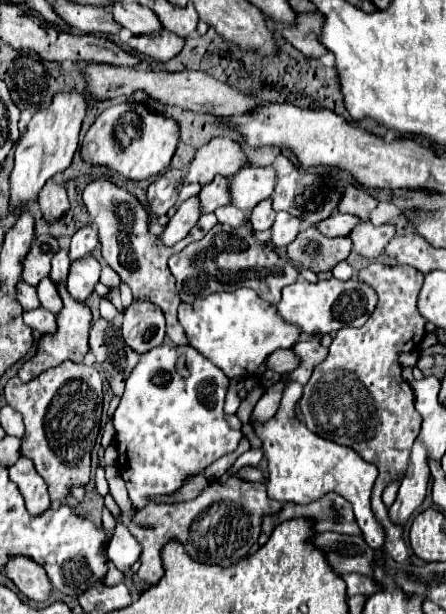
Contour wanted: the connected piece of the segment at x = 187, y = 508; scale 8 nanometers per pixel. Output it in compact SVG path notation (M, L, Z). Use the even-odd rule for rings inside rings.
M232 477L224 483L210 483L196 499L184 503L148 503L142 511L136 511L132 521L138 519L142 527L128 525L130 533L142 543L144 551L140 555L142 567L138 575L158 583L164 575L160 551L168 541L182 541L186 553L206 565L230 567L238 559L246 557L252 545L258 541L262 531L262 521L266 515L274 515L282 509L278 501L272 501L266 495L264 483L252 483L238 477ZM196 521L198 521L198 539L196 539Z

